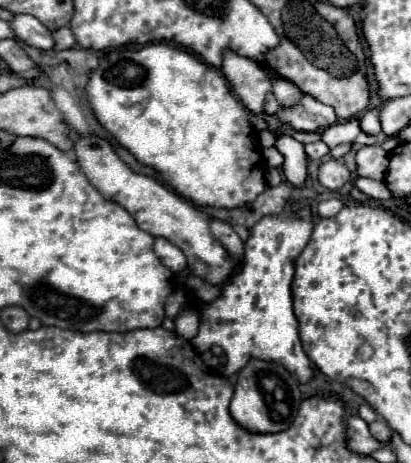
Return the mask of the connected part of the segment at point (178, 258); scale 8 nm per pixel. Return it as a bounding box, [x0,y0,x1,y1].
[154,238,188,274]

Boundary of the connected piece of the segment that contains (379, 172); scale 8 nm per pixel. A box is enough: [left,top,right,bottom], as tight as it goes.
[356,146,388,180]

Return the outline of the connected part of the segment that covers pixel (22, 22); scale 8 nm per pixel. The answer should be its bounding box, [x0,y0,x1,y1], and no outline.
[10,16,54,50]

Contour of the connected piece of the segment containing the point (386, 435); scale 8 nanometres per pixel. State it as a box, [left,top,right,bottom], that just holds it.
[368,418,392,444]

